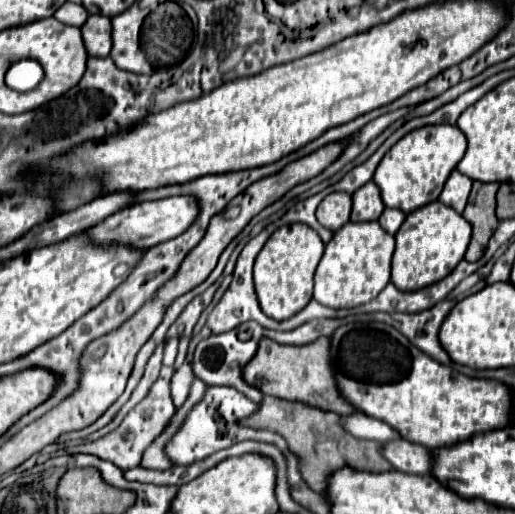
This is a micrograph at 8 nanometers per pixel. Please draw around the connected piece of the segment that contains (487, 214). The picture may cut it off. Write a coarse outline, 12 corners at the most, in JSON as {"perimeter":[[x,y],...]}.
{"perimeter":[[474,181],[462,213],[472,223],[466,257],[484,255],[498,227],[498,183]]}

